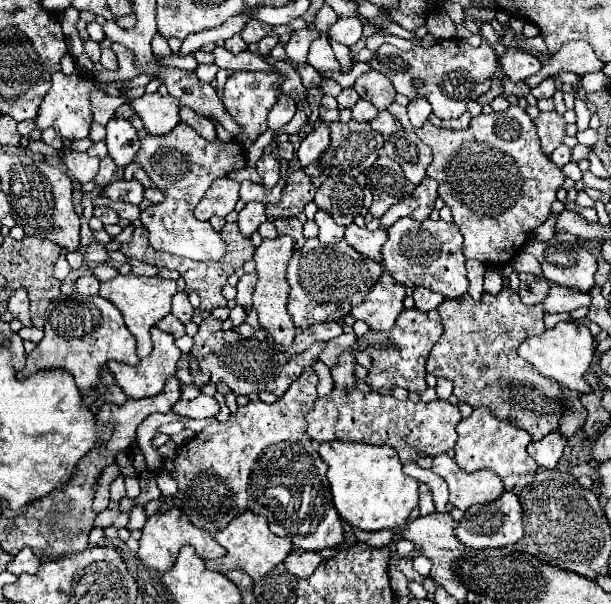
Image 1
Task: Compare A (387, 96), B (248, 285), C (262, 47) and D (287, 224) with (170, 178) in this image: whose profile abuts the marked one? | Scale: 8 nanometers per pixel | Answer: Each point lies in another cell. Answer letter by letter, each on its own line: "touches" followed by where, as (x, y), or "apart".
A: apart
B: apart
C: apart
D: apart

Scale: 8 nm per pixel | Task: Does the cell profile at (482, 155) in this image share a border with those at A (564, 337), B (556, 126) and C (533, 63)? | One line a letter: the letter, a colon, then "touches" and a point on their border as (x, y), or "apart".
A: apart
B: touches (539, 140)
C: apart

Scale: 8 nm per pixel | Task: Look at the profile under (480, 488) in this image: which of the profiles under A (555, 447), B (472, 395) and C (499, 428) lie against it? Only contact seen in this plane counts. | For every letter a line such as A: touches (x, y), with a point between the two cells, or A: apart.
A: apart
B: apart
C: touches (480, 469)

